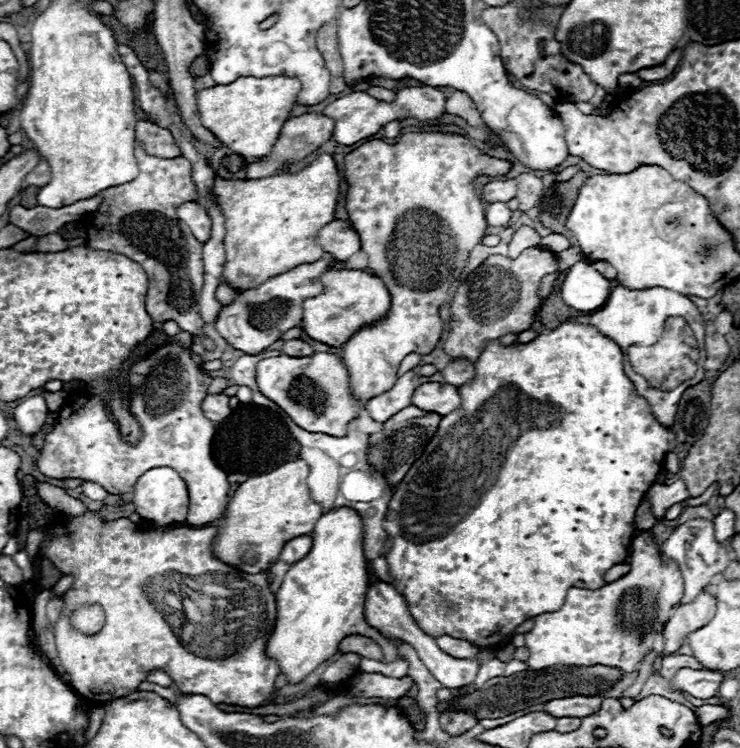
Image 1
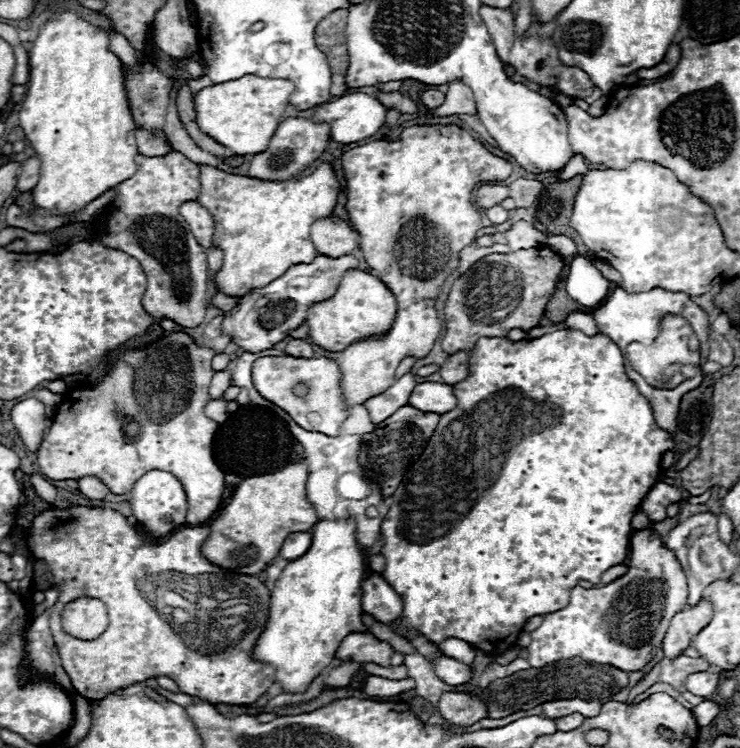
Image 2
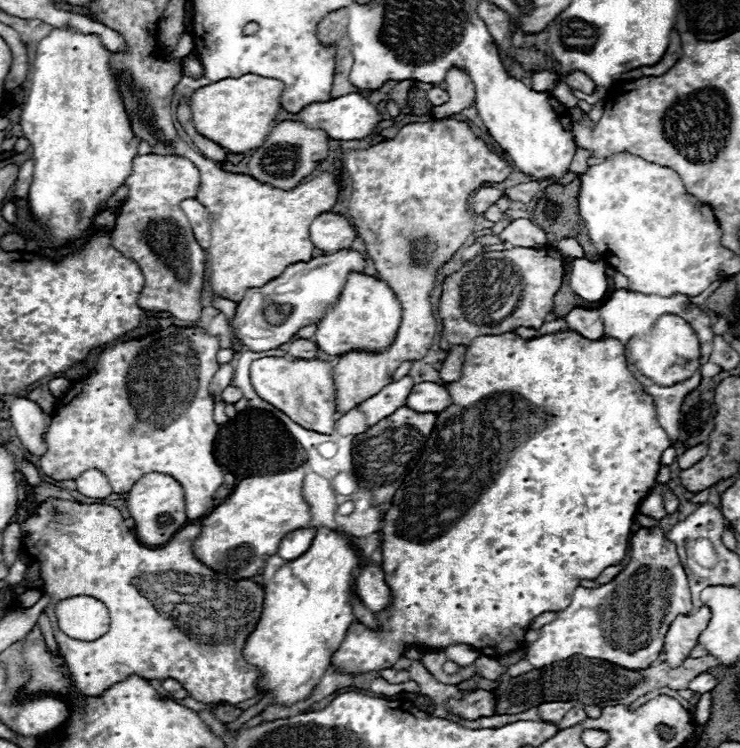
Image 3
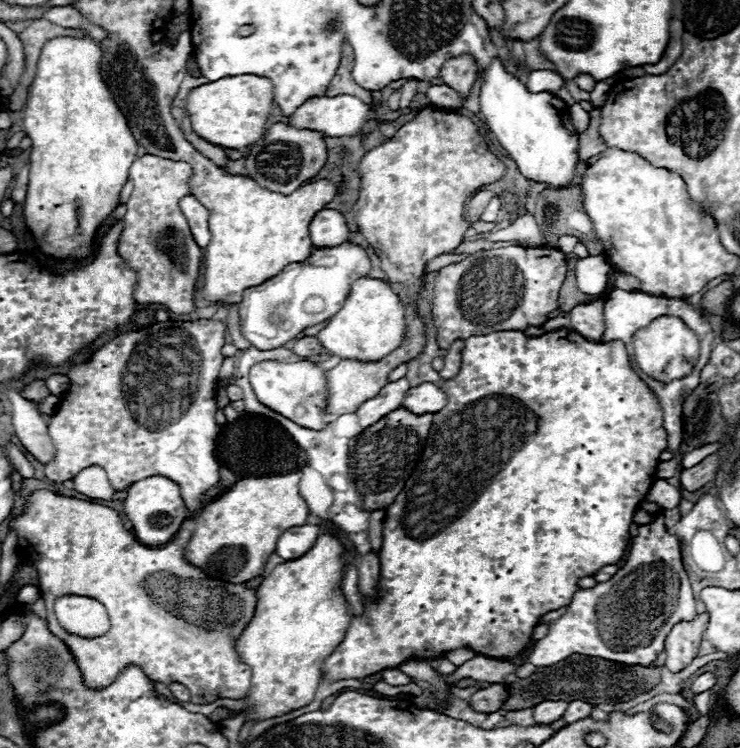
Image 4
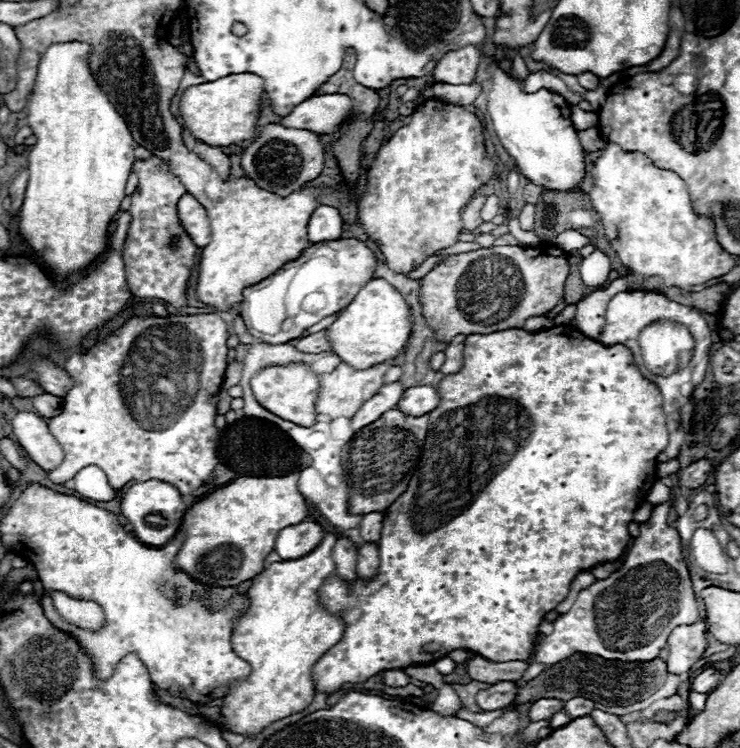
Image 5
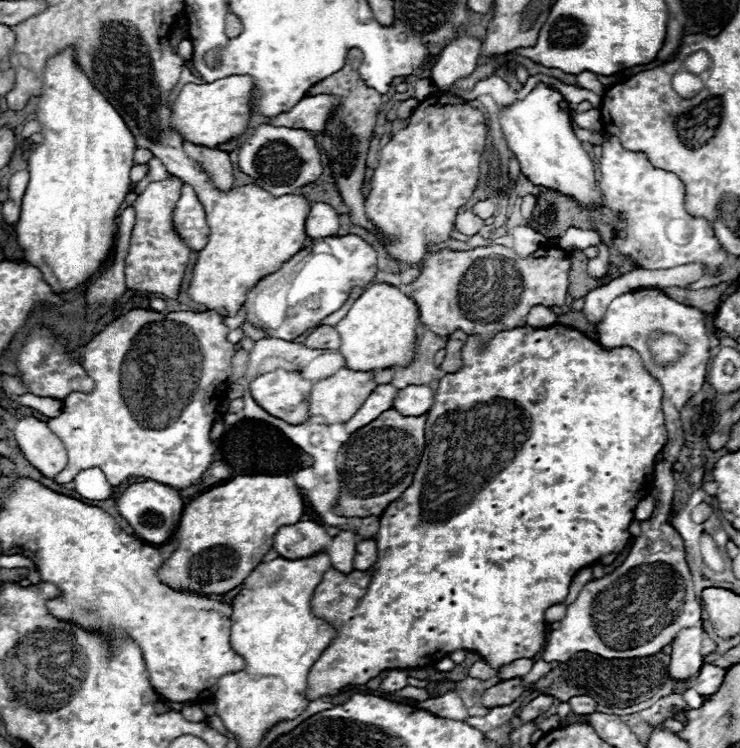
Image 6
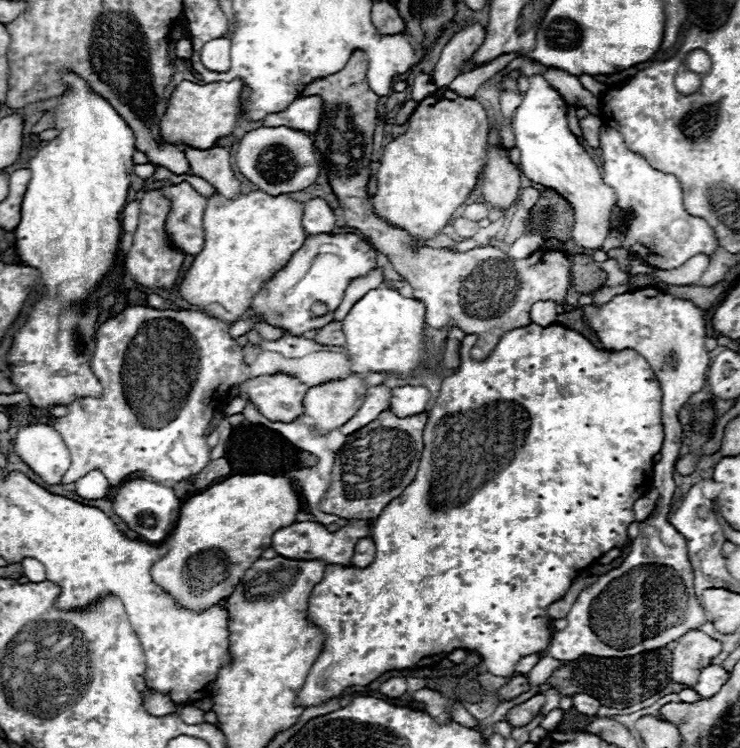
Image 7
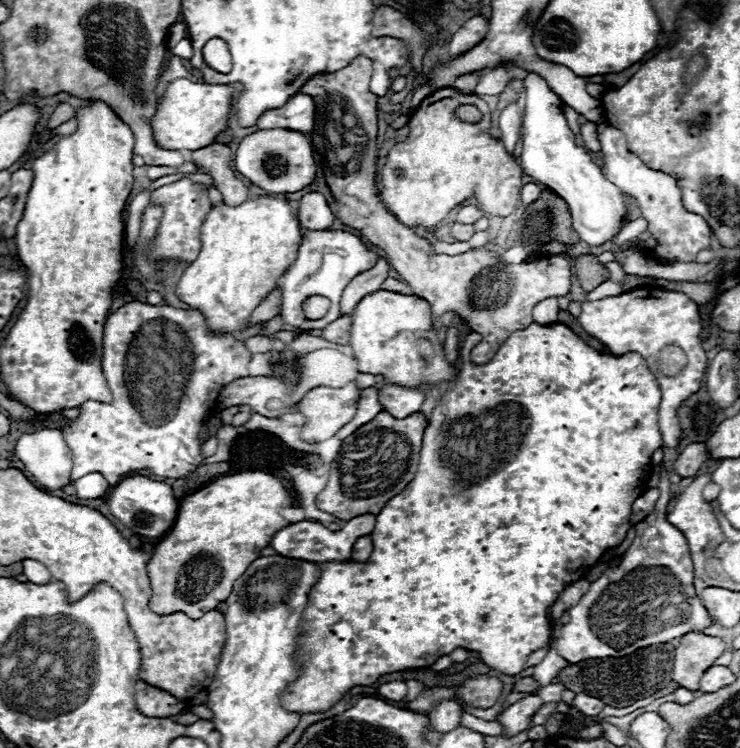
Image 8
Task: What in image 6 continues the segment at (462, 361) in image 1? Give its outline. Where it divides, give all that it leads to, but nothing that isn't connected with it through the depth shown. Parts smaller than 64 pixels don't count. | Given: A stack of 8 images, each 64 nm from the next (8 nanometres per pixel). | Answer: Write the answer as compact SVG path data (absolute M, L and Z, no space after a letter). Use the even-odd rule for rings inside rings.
M456 330L450 338L448 338L448 344L446 344L446 356L444 356L444 362L442 362L442 370L444 372L456 372L458 368L462 368L462 358L460 358L460 350L462 350L462 344L466 342L466 334L462 330Z

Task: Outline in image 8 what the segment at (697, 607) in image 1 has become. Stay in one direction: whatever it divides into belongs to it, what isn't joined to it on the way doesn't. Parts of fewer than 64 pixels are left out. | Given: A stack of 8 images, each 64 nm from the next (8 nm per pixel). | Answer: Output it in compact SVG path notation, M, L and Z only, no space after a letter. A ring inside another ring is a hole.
M702 632L684 634L674 652L672 680L690 692L696 692L700 688L702 674L722 652L724 642L716 636L706 636Z

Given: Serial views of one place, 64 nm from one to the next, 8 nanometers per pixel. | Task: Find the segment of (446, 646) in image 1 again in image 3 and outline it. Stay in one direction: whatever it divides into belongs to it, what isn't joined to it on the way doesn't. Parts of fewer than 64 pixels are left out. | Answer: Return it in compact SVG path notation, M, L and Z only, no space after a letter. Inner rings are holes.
M466 644L448 646L448 648L444 650L444 654L446 654L448 660L454 660L458 666L462 666L462 664L470 664L470 660L476 660L476 658L480 656L474 648L470 648L470 646L466 646Z

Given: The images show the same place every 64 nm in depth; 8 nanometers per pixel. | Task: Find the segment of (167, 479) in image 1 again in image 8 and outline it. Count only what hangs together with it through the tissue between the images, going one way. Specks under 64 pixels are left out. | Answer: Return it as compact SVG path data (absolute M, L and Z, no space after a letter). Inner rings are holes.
M128 476L120 480L108 496L110 514L118 522L128 526L132 532L150 536L150 538L160 538L164 536L164 532L172 528L178 514L178 504L180 504L178 498L174 498L174 492L166 482L150 480L146 476Z

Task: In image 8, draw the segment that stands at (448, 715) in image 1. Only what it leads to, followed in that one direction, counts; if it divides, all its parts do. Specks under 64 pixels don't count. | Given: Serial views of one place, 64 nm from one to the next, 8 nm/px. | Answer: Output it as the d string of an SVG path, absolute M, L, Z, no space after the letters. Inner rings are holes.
M530 676L530 678L520 678L516 684L514 684L514 690L518 690L518 692L538 692L542 686Z

